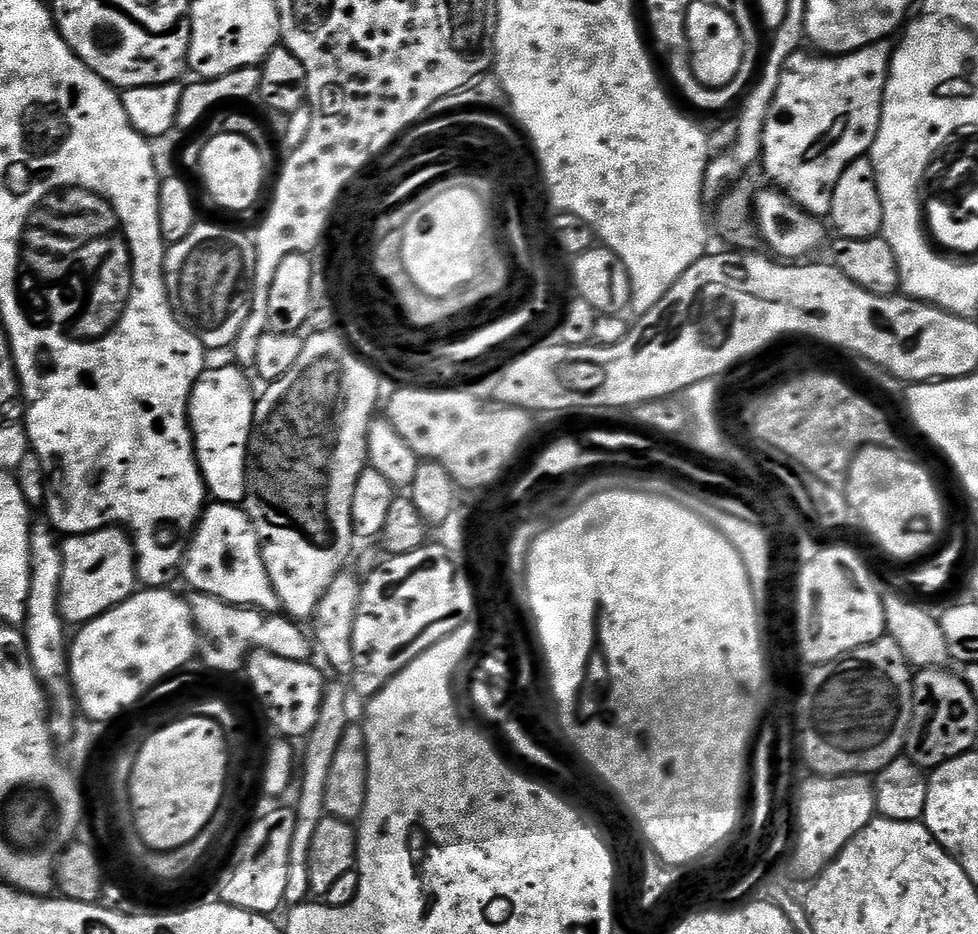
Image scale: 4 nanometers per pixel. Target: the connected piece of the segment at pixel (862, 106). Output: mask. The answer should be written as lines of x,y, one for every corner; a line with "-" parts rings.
879,40
870,46
848,52
844,56
795,52
788,59
780,75
774,102
768,111
764,127
764,172
775,187
811,216
828,216
830,202
834,202
834,186
842,178
842,170
850,162
865,159
871,153
882,118
882,102
888,81
888,65
892,63
893,45

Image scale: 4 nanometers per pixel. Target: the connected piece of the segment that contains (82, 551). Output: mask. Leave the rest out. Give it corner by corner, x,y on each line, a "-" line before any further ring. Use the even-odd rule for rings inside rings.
105,526
77,536
64,536
60,613
65,625
79,626
126,602
138,588
136,547
123,527

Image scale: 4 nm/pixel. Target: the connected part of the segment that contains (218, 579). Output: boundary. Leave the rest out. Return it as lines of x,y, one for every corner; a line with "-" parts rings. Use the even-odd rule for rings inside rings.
212,502
205,507
200,523
187,541
183,572
193,593
269,614
281,611
280,598
270,582
264,555
260,553
260,536
247,511
235,503

